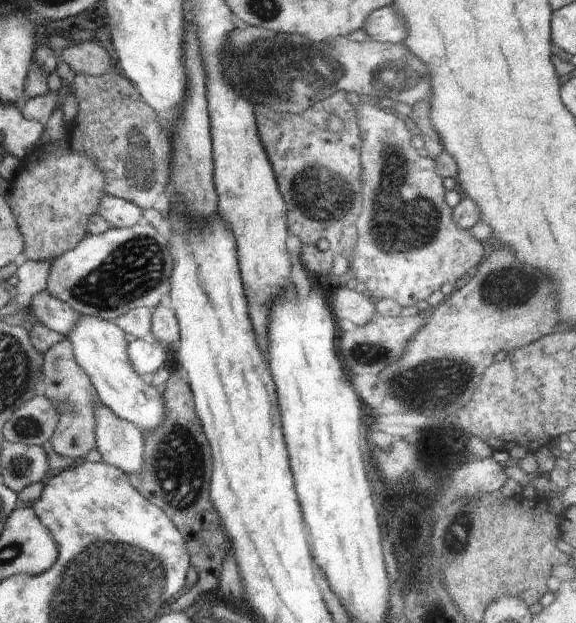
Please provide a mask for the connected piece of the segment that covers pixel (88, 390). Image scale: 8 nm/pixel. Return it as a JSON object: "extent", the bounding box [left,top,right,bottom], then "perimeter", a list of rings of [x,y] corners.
{"extent":[41,337,98,461],"perimeter":[[[67,337],[43,354],[41,393],[50,398],[61,413],[50,441],[54,451],[62,457],[84,461],[86,454],[96,447],[94,406],[98,397],[90,378],[75,360],[72,344]]]}

